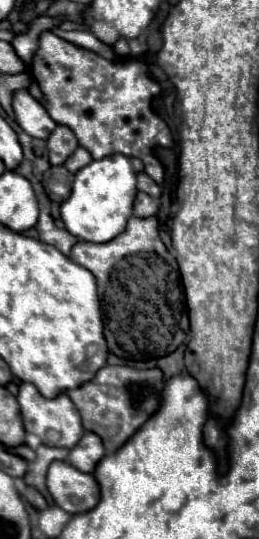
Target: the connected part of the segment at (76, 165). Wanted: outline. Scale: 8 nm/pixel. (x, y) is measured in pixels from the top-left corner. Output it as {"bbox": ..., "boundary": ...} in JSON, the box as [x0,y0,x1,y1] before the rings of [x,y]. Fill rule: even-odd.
{"bbox":[64,147,92,173],"boundary":[[[78,147],[76,153],[72,153],[72,157],[68,157],[68,161],[64,163],[64,167],[66,167],[70,173],[76,173],[76,171],[82,169],[84,165],[88,165],[88,161],[92,161],[90,153],[88,153],[84,147]]]}

